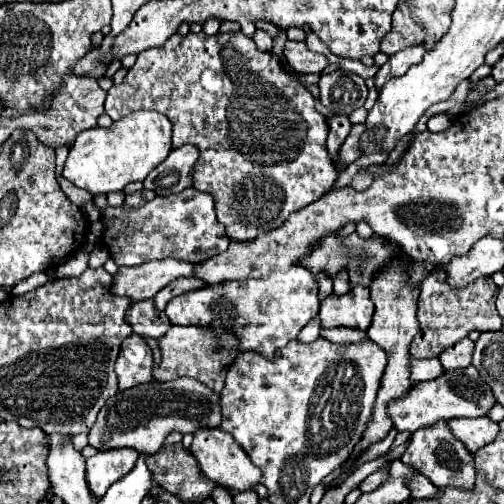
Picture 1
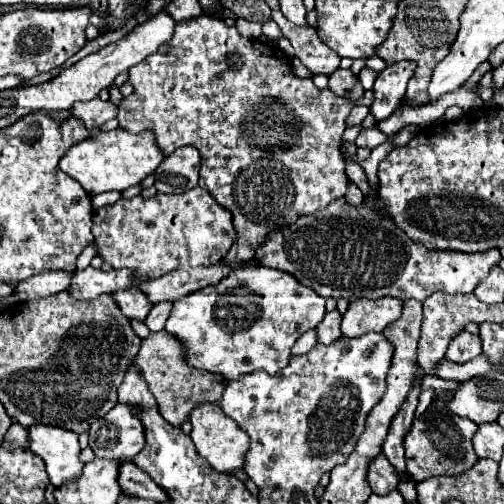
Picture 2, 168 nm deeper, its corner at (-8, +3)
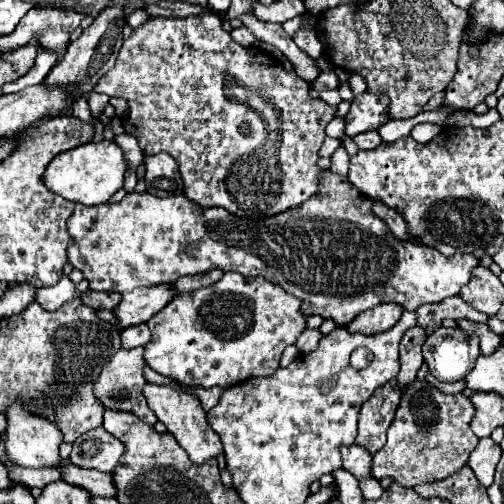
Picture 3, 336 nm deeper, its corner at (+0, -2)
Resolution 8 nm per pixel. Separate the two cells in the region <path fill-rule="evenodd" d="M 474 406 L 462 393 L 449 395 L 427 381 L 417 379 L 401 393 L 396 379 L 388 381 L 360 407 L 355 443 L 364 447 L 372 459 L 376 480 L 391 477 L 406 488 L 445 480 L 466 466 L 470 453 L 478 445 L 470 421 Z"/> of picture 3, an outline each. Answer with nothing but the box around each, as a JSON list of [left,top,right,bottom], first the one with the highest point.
[[355,379,401,456],[372,379,478,488]]

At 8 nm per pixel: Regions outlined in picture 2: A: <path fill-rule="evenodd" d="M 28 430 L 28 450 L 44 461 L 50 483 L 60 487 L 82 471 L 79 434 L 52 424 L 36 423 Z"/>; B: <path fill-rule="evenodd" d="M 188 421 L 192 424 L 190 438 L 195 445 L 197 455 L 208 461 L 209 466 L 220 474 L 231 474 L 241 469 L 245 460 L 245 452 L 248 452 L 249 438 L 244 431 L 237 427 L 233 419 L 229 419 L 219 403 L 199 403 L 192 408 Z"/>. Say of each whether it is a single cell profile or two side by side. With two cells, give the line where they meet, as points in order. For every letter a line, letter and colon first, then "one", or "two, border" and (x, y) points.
A: one
B: one

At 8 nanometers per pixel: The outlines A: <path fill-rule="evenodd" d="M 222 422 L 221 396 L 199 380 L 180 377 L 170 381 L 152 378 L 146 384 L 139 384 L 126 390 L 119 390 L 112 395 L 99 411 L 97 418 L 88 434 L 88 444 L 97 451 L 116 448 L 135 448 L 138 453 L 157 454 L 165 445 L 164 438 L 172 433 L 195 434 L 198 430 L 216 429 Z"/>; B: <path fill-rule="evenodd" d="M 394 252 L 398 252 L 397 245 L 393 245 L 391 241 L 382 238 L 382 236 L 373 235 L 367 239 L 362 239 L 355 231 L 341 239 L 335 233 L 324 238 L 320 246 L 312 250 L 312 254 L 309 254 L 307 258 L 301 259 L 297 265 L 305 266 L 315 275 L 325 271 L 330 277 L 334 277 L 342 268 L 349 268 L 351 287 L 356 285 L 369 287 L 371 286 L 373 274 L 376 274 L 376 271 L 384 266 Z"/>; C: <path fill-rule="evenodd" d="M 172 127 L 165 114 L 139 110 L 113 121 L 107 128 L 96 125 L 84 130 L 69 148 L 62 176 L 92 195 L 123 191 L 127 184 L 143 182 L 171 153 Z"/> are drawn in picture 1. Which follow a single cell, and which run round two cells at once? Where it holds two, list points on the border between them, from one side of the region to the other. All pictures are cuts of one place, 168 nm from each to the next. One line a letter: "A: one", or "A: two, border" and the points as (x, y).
A: one
B: one
C: one

